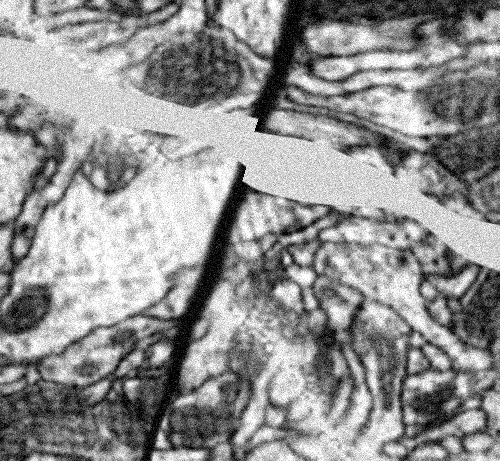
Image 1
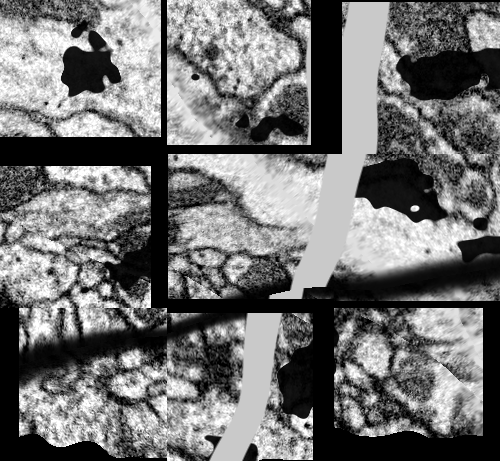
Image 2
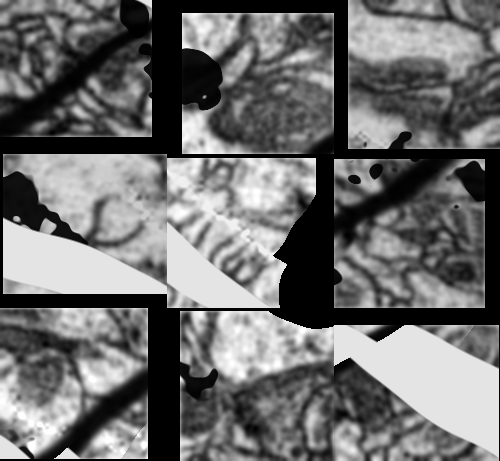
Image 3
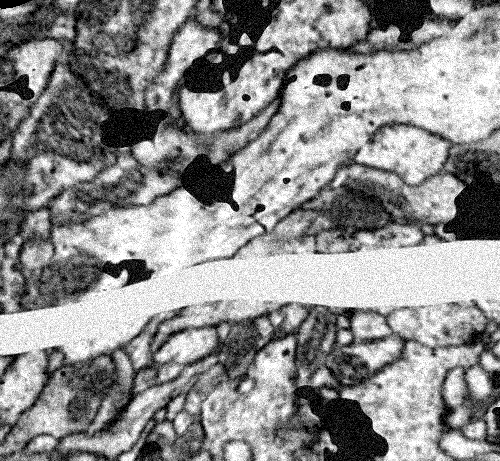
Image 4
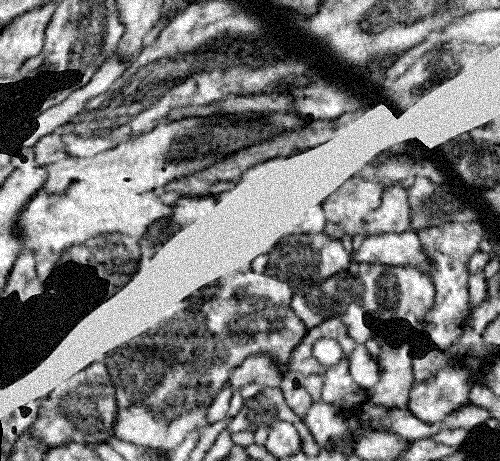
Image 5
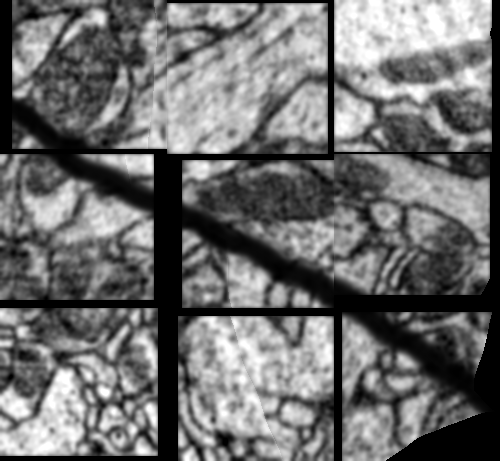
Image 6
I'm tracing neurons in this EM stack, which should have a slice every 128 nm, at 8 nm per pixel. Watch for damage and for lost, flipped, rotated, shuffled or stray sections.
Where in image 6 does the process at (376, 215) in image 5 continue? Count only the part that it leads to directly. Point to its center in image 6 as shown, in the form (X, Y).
(338, 231)

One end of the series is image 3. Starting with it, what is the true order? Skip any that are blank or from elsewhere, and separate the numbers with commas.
3, 1, 2, 4, 6, 5

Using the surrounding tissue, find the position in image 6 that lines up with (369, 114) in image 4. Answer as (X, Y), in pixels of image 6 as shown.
(339, 28)

